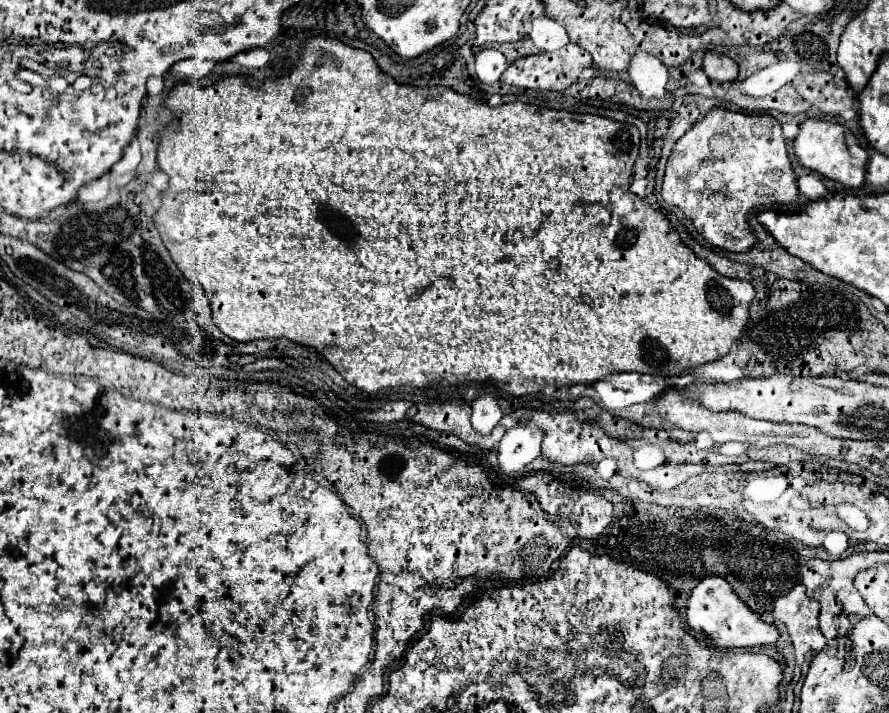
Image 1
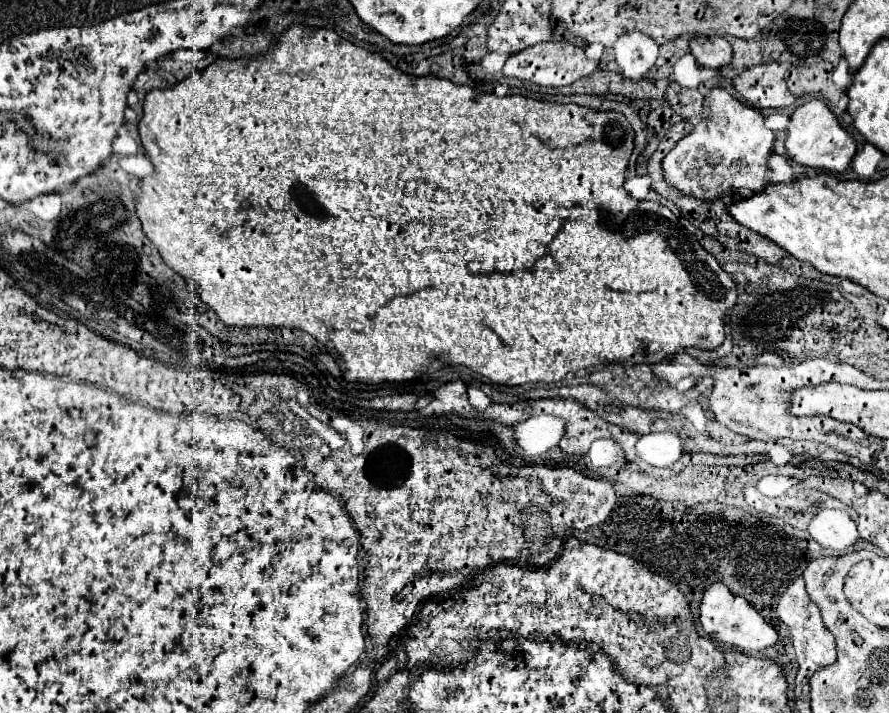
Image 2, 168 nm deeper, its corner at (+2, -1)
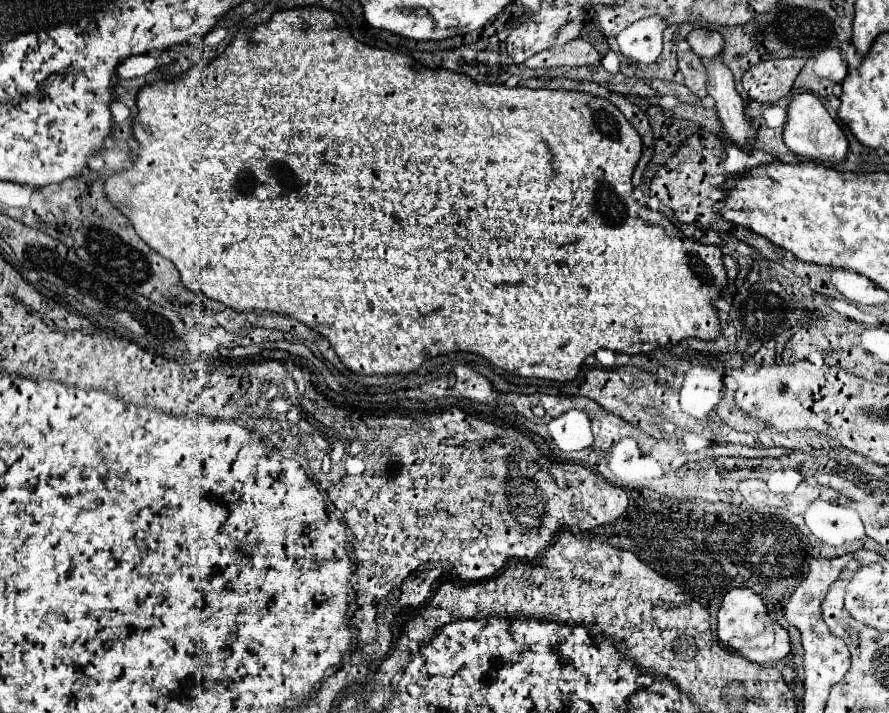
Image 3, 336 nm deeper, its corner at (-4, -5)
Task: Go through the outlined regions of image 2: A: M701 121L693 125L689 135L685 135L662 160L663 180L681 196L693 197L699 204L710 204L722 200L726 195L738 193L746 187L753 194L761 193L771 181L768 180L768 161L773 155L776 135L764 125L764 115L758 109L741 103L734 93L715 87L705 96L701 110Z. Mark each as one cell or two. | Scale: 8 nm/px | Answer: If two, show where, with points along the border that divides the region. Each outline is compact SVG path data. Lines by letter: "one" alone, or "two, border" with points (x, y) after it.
A: one

